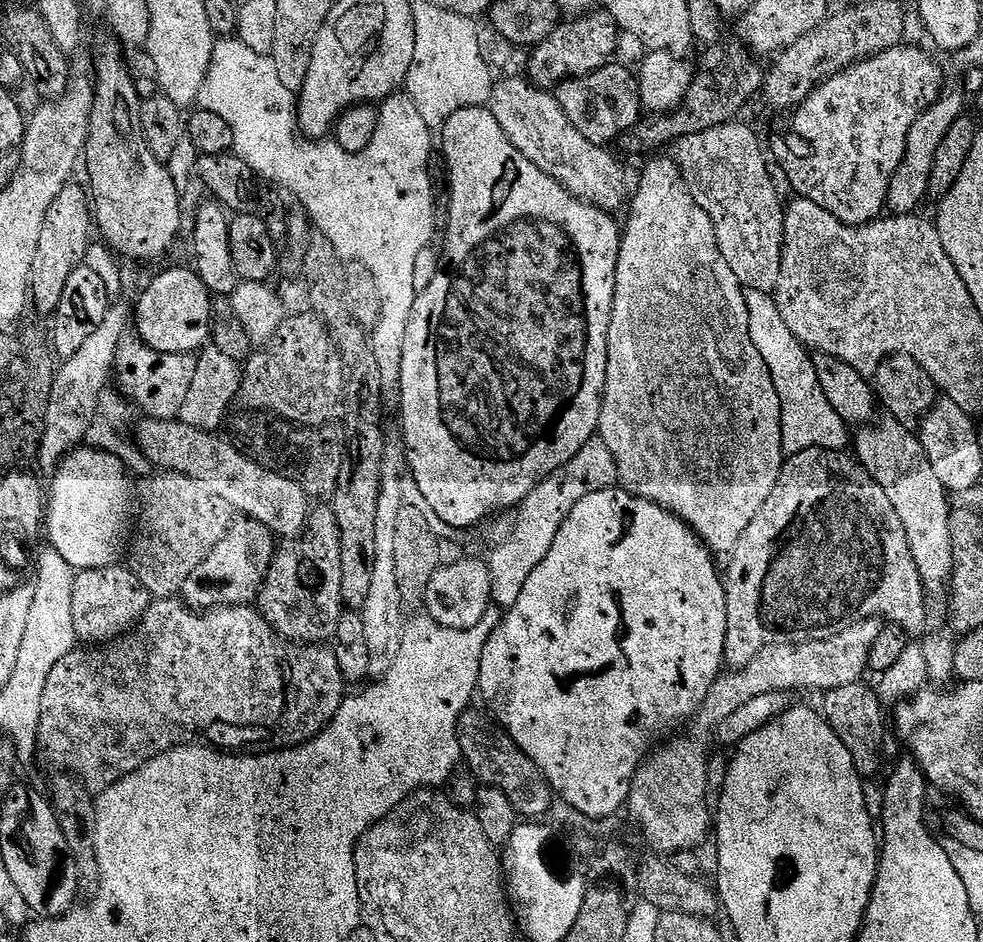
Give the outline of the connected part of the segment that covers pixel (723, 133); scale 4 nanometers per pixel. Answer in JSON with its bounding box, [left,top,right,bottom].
[674,123,785,294]

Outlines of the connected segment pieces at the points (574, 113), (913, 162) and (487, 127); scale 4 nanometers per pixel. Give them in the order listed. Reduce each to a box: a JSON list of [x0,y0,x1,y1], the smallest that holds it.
[[554,62,642,146],[886,83,965,216],[442,107,520,190]]

